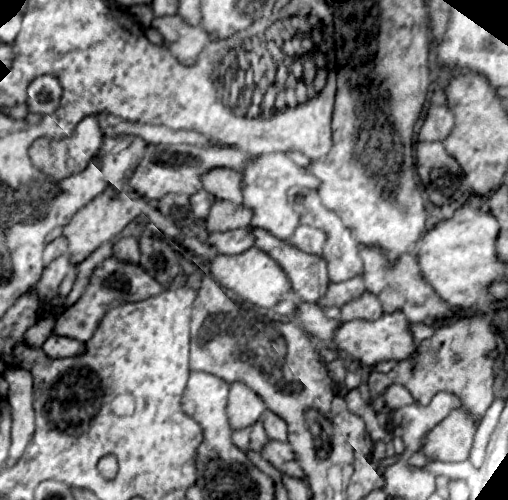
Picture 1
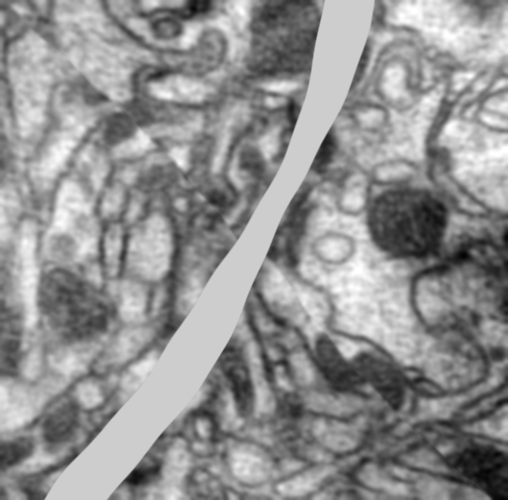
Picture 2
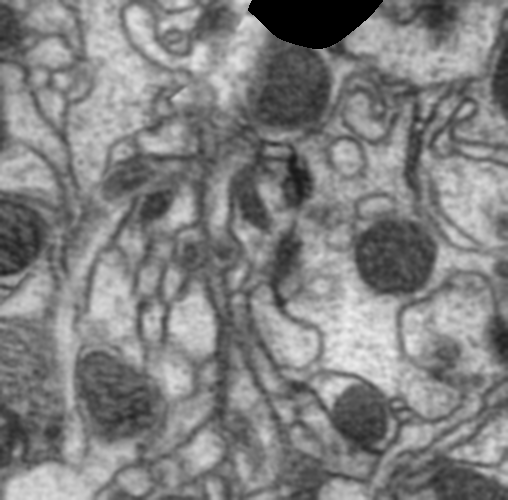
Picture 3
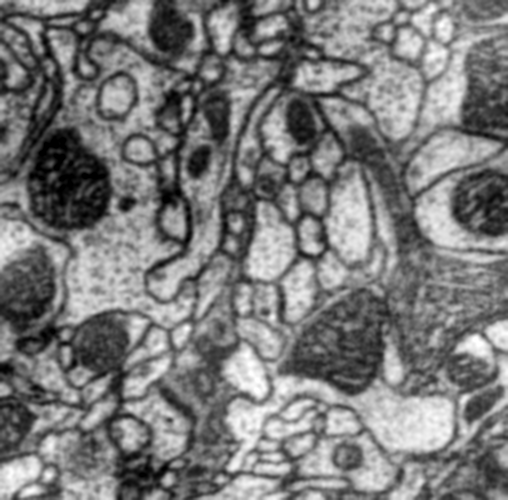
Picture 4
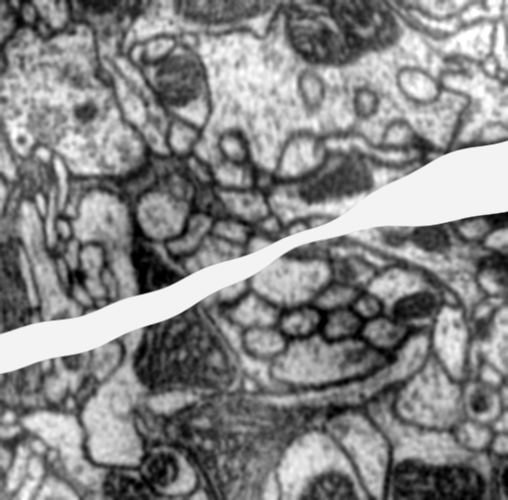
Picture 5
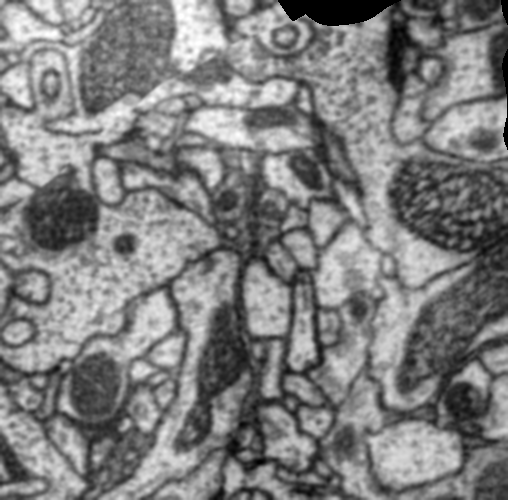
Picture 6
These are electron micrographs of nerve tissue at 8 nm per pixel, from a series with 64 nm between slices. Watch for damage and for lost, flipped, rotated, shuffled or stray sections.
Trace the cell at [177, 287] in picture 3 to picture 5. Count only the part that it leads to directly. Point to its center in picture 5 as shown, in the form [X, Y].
[340, 298]

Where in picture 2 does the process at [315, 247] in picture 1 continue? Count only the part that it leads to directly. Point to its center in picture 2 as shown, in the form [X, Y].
[93, 275]

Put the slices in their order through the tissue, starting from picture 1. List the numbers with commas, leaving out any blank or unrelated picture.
1, 6, 2, 3, 4, 5

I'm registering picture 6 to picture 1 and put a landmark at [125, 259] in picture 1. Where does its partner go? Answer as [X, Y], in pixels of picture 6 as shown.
[210, 171]

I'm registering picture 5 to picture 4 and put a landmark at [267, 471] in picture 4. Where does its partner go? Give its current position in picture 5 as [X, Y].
[46, 242]

